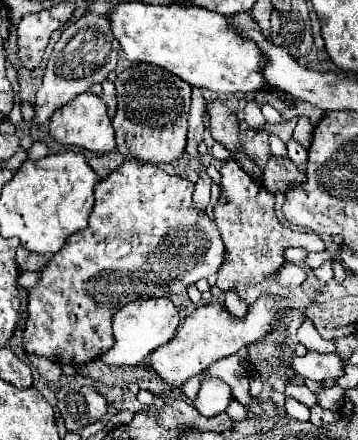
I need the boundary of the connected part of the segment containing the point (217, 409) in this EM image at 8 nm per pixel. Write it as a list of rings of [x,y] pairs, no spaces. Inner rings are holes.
[[[204,377],[200,381],[200,389],[194,399],[194,407],[204,417],[214,417],[218,413],[224,413],[230,401],[232,401],[230,387],[222,379]]]

